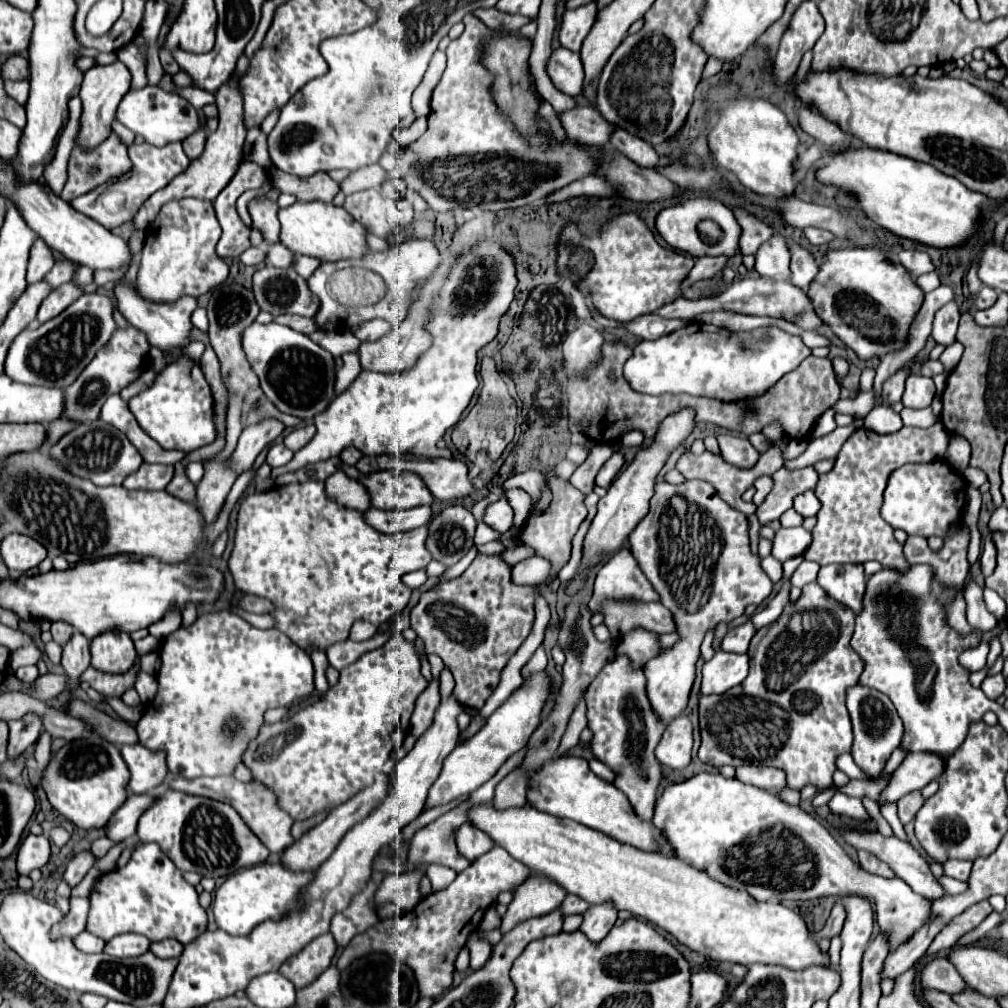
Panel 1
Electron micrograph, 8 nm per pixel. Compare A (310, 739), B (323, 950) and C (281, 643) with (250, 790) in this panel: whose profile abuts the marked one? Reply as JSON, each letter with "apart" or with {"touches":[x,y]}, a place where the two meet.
{"A":{"touches":[275,796]},"B":"apart","C":{"touches":[200,776]}}

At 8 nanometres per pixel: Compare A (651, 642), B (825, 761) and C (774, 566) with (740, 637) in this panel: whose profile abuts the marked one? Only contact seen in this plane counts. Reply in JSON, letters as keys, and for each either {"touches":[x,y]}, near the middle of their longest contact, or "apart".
{"A":"apart","B":{"touches":[750,641]},"C":"apart"}

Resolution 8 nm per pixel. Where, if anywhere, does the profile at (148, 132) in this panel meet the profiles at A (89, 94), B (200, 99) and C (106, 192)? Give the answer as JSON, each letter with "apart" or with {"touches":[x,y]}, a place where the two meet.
{"A":{"touches":[120,102]},"B":{"touches":[187,100]},"C":{"touches":[163,145]}}

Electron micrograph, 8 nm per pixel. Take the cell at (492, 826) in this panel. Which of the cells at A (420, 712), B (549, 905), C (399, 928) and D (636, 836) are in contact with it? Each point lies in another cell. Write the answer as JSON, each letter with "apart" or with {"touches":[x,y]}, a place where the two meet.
{"A":"apart","B":{"touches":[556,882]},"C":{"touches":[513,856]},"D":{"touches":[597,830]}}

